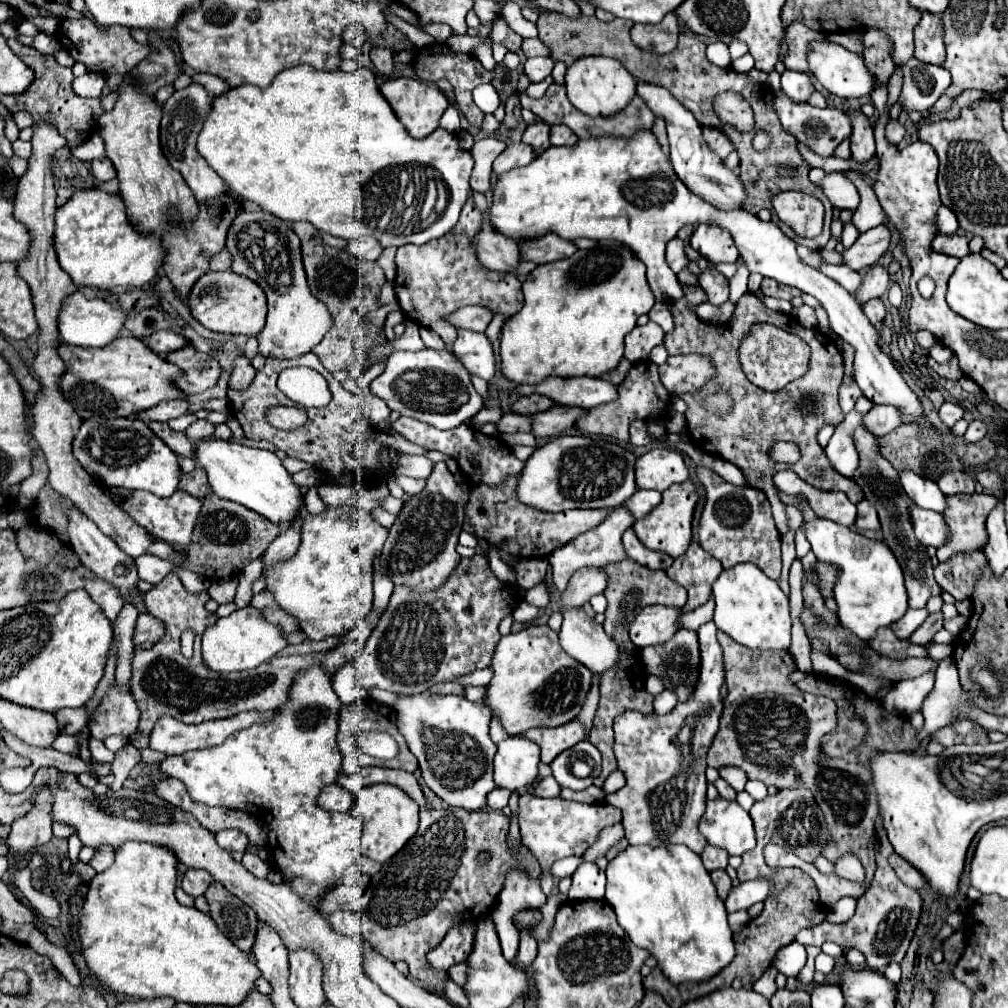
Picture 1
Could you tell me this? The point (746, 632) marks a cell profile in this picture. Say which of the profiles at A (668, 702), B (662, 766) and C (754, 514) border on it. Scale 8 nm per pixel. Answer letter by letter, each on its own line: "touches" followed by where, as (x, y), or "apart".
A: apart
B: touches (715, 624)
C: touches (756, 565)

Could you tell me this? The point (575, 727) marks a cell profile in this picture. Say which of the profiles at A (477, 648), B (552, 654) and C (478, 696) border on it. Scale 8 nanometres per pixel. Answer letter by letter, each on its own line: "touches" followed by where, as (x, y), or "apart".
A: apart
B: touches (550, 727)
C: apart

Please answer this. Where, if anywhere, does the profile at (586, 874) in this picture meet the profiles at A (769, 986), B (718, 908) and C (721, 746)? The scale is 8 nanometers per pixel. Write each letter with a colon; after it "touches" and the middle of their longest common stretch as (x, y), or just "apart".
A: apart
B: touches (605, 885)
C: apart

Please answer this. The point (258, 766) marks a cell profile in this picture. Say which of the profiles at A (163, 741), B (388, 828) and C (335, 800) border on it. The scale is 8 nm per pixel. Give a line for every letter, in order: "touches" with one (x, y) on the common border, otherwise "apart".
A: touches (224, 740)
B: touches (361, 827)
C: touches (321, 805)

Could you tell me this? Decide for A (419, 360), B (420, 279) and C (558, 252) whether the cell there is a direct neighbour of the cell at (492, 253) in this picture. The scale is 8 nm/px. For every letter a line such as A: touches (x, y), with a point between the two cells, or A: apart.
A: apart
B: touches (480, 261)
C: touches (520, 251)

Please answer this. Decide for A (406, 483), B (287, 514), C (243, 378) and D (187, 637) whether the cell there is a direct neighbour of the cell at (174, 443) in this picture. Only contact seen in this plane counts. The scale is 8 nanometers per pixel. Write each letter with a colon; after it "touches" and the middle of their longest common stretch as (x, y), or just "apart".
A: apart
B: touches (195, 450)
C: apart
D: apart

